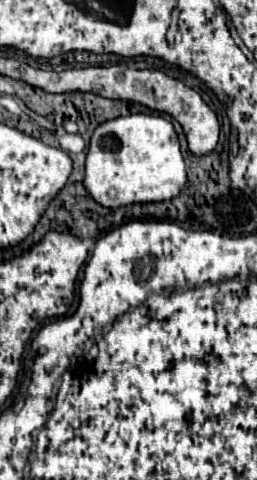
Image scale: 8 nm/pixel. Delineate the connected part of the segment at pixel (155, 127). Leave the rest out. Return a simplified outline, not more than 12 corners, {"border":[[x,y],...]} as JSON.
{"border":[[170,120],[94,130],[84,186],[120,208],[176,198],[186,164]]}

